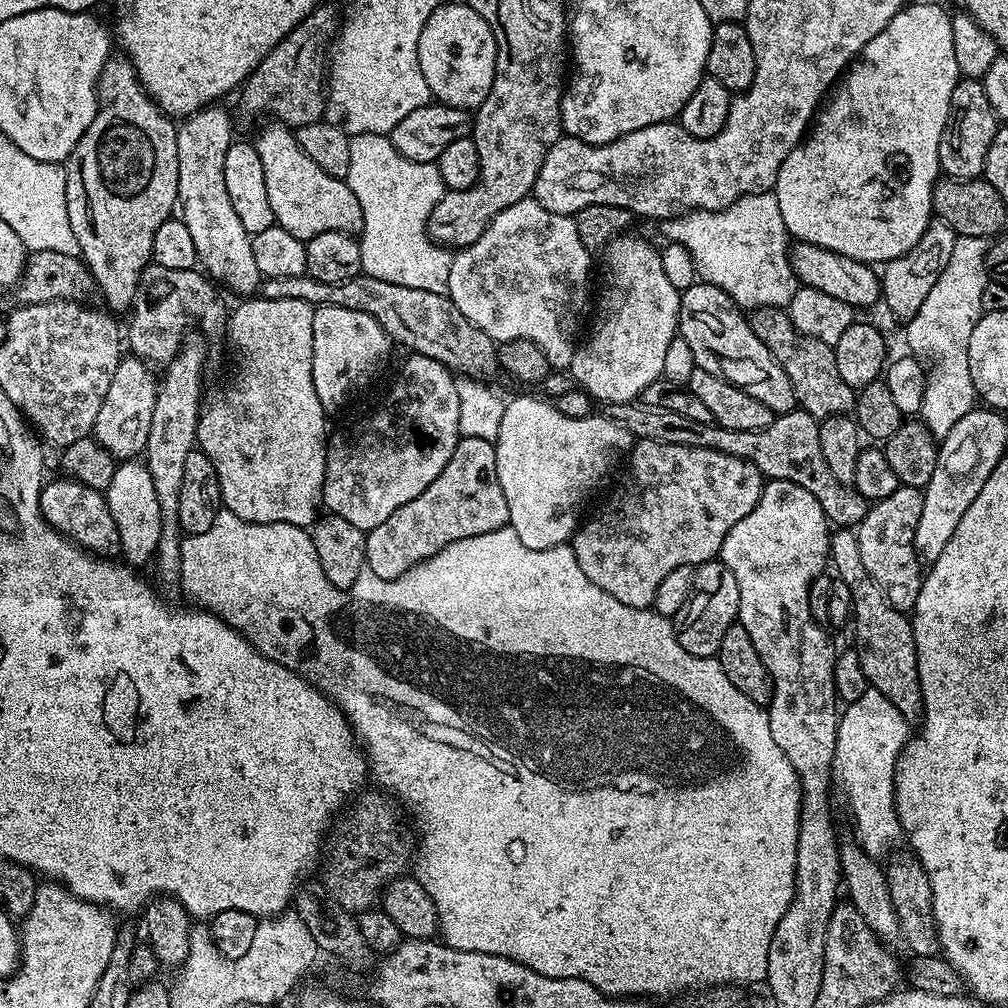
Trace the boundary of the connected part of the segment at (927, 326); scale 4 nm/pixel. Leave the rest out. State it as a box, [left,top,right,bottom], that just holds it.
[904,236,990,438]

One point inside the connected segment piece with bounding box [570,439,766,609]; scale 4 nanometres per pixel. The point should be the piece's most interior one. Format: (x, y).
(675, 504)

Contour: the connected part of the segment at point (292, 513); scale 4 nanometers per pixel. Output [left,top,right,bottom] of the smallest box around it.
[196,298,326,529]

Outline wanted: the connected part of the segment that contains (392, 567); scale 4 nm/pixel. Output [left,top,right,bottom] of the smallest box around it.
[364,437,509,580]

